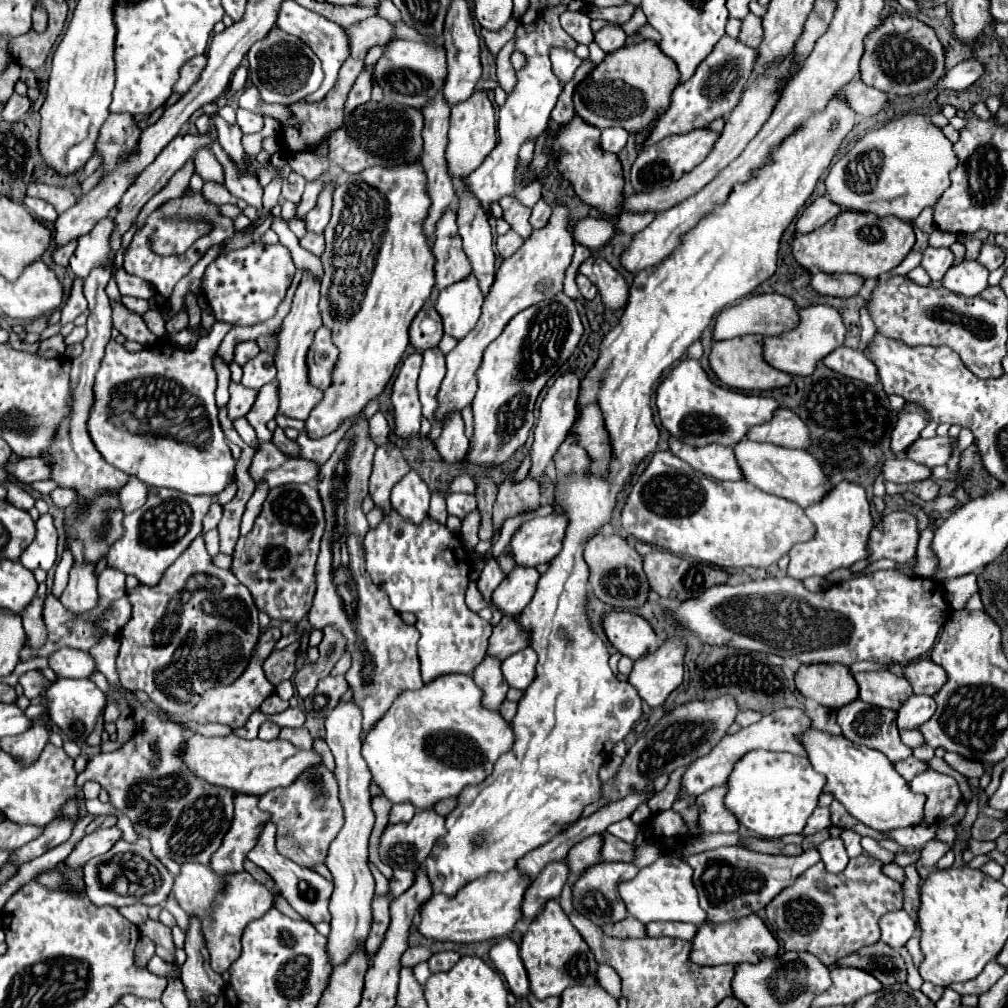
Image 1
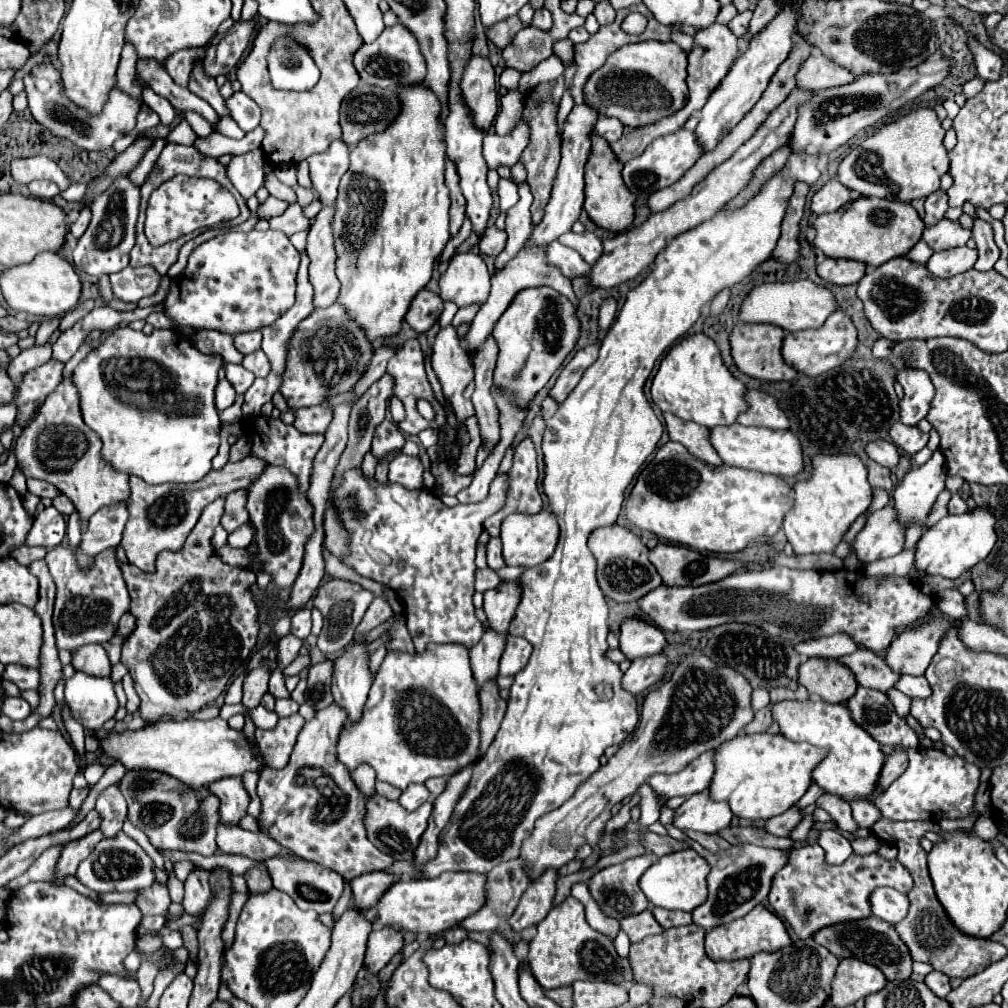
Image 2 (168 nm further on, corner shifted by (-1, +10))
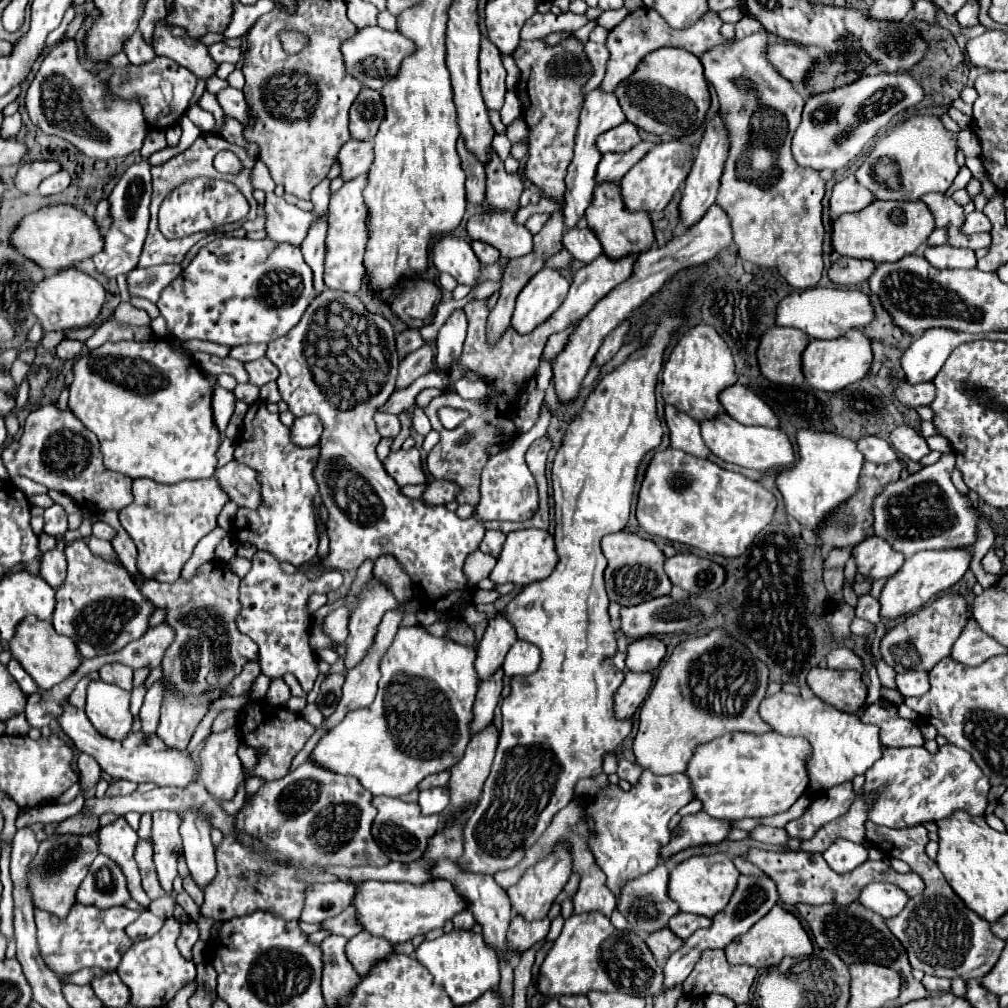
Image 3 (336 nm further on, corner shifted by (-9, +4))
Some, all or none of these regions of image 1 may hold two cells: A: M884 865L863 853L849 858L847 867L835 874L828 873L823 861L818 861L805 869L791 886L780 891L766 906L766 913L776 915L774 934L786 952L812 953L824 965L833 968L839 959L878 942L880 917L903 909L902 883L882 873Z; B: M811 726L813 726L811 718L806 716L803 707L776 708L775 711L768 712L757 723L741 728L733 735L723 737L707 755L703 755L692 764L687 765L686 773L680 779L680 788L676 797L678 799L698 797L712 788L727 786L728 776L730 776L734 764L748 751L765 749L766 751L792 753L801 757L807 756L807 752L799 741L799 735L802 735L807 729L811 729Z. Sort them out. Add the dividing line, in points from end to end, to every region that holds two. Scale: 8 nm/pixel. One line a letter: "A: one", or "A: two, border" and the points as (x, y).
A: one
B: one

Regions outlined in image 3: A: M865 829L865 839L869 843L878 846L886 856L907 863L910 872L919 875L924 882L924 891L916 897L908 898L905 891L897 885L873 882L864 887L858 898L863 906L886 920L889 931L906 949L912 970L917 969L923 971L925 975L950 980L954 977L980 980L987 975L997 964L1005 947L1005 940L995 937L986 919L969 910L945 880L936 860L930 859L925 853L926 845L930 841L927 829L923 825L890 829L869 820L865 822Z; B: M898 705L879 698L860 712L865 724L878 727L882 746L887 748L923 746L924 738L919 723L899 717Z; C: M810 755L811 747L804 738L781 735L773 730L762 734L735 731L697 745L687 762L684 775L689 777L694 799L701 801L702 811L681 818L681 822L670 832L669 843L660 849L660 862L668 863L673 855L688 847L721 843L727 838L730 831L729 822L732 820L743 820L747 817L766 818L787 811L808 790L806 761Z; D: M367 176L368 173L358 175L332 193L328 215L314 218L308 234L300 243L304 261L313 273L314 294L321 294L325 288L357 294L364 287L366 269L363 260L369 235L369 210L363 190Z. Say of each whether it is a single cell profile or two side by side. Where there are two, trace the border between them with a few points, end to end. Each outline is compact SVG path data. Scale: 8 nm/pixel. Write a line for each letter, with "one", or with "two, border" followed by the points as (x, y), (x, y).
A: two, border (908, 898), (899, 912), (885, 919)
B: one
C: two, border (702, 810), (715, 818), (725, 819), (728, 822)
D: two, border (328, 215), (323, 260), (323, 281), (326, 287)

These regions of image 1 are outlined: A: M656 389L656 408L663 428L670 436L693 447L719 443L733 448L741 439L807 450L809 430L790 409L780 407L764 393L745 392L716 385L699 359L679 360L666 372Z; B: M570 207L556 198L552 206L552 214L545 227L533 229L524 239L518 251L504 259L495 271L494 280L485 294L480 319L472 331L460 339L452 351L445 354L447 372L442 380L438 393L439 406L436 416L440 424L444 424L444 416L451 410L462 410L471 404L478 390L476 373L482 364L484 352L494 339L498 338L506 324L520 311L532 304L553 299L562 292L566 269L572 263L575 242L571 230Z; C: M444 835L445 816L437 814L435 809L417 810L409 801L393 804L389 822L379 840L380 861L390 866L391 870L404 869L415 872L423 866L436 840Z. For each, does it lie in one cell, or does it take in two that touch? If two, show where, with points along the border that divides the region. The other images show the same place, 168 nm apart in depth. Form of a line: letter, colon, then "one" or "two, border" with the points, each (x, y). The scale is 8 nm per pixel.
A: two, border (778, 405), (771, 416), (764, 422), (755, 424), (745, 434), (745, 438)
B: one
C: two, border (417, 810), (410, 820), (389, 822)

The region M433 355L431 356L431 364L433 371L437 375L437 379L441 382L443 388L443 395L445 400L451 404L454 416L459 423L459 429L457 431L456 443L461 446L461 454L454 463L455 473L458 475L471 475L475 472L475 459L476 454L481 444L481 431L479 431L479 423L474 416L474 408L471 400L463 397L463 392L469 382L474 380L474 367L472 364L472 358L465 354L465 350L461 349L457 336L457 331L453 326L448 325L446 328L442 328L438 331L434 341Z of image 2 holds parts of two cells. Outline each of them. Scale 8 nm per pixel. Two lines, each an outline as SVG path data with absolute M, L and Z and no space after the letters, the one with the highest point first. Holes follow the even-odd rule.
M451 324L438 331L434 343L431 364L433 366L433 371L435 371L435 375L437 375L437 379L441 382L443 395L445 395L444 398L451 404L451 408L455 414L454 416L457 418L457 423L459 423L456 443L463 447L463 445L467 445L469 441L471 441L469 431L465 428L464 421L468 416L474 415L474 408L471 400L463 397L465 388L469 385L470 381L474 380L472 358L465 354L464 349L461 349L457 331Z
M474 415L468 416L464 421L465 428L469 431L471 441L467 445L461 447L461 454L454 463L455 473L458 475L471 475L475 472L476 454L481 444L481 431L479 431L479 423Z

